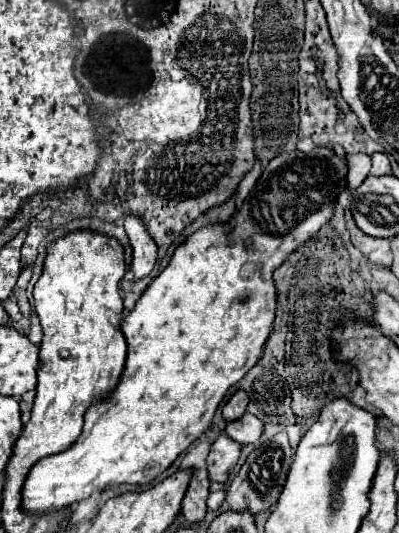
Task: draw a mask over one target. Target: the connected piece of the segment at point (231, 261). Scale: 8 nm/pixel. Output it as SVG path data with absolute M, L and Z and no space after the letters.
M317 147L315 149L315 155L311 155L311 161L309 161L309 155L301 153L301 151L295 151L295 153L289 153L289 155L279 155L275 157L265 169L263 169L263 175L259 177L255 189L251 191L251 195L245 199L243 207L239 213L235 213L235 227L229 227L229 225L209 225L209 227L203 227L199 229L197 233L193 233L183 245L179 245L169 261L169 265L165 267L165 271L153 279L153 283L147 287L147 291L141 295L141 299L135 303L133 311L127 313L127 317L121 321L121 331L125 335L125 341L127 341L127 359L125 359L125 367L123 367L123 373L121 373L121 379L117 383L117 387L113 389L113 393L105 395L105 397L99 397L93 401L93 405L87 409L85 413L85 425L83 425L83 433L79 435L79 439L65 451L57 453L57 455L49 455L49 457L43 457L39 459L25 483L23 483L23 499L21 499L21 507L25 513L33 513L33 515L43 515L43 513L51 513L53 509L65 509L65 507L73 507L75 503L81 503L83 499L91 497L91 493L95 491L107 491L111 487L117 487L121 483L131 483L131 485L145 485L145 483L151 483L155 477L159 477L195 439L199 439L211 425L211 419L221 403L221 399L225 397L227 389L237 383L259 359L259 353L263 351L263 345L269 337L269 329L271 329L271 323L275 321L275 301L277 301L277 295L275 295L275 285L273 285L273 271L287 259L289 253L293 253L301 243L305 243L307 239L311 239L319 229L321 225L325 225L331 215L333 215L333 207L335 207L335 201L337 201L337 195L339 191L347 187L347 165L345 165L345 157L335 157L335 151L333 149L327 149L327 147Z

